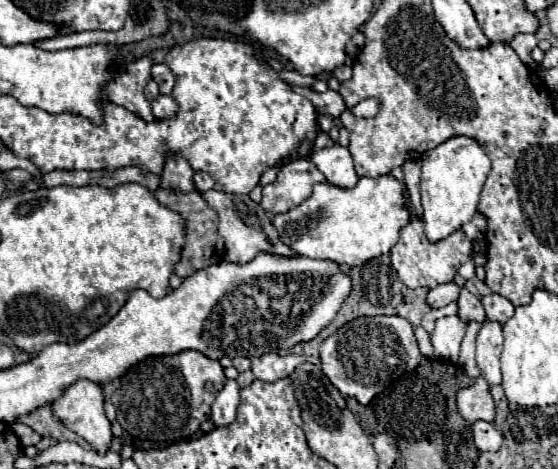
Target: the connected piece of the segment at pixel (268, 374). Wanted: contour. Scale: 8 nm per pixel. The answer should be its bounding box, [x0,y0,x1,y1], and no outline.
[252,353,320,381]

